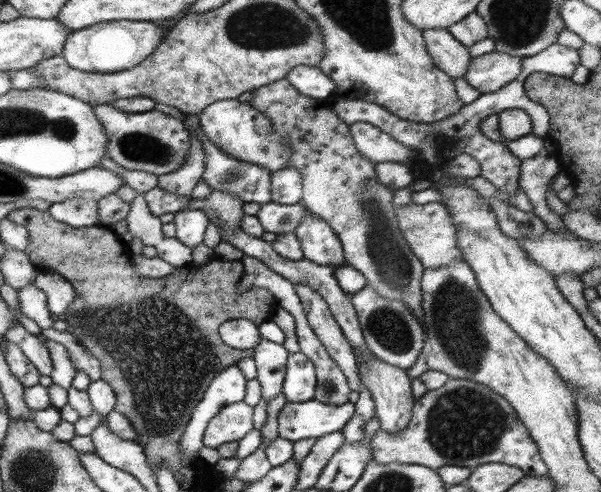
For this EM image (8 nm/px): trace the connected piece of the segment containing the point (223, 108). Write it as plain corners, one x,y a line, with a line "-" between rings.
238,99
215,101
207,105
202,113
196,115
201,132
219,151
229,157
250,165
267,169
271,174
287,166
289,144
283,144
275,134
269,118
249,104
240,103

